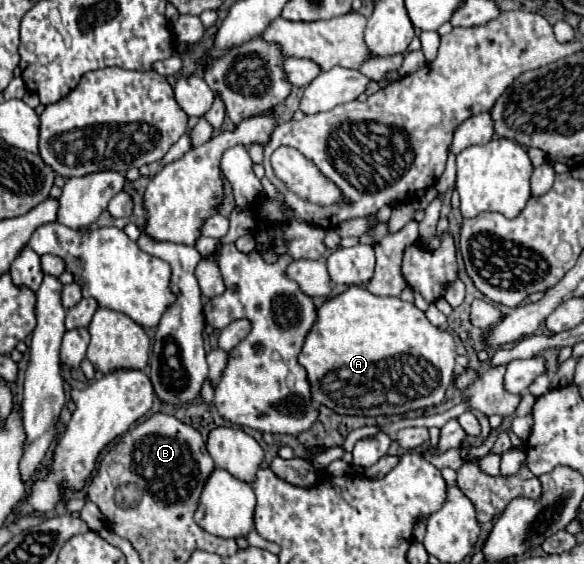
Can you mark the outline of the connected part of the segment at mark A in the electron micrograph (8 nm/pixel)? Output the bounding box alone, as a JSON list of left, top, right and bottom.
[297,285,455,415]

